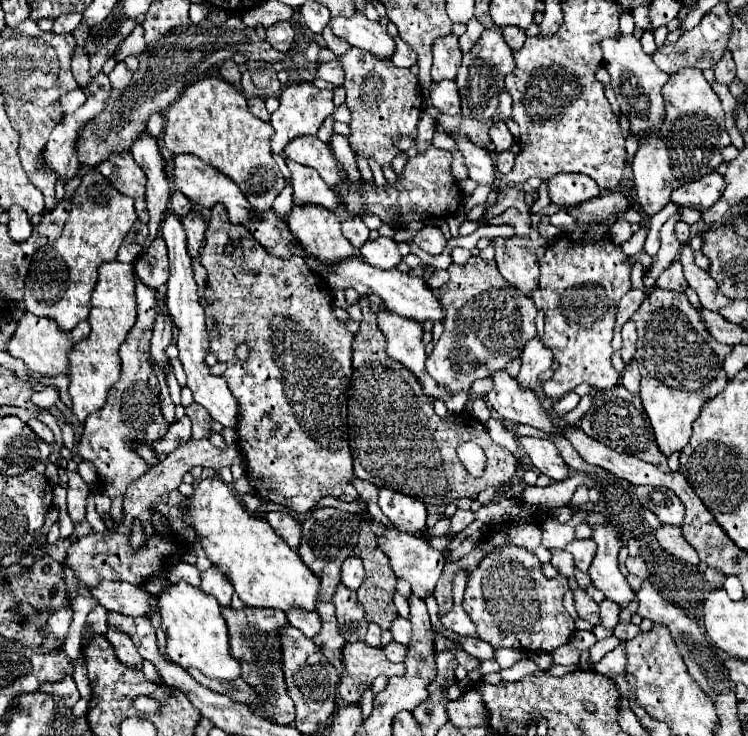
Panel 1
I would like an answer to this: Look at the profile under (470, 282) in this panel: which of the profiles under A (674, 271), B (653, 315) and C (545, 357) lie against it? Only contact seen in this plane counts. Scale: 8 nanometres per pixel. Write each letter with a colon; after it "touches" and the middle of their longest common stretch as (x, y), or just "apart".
A: apart
B: apart
C: touches (525, 344)

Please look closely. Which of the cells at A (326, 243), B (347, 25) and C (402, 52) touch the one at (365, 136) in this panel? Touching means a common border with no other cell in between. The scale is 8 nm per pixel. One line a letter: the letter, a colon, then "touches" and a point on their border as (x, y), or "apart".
A: apart
B: touches (370, 52)
C: touches (398, 65)

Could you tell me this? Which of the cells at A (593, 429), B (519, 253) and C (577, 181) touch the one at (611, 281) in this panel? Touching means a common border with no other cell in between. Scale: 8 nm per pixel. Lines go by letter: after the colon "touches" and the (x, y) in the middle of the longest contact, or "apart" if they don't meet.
A: touches (607, 388)
B: touches (539, 275)
C: touches (586, 201)

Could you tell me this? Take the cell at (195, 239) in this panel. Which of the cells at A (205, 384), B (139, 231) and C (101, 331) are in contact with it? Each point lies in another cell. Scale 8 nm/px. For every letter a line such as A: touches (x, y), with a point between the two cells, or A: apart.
A: touches (185, 240)
B: apart
C: apart

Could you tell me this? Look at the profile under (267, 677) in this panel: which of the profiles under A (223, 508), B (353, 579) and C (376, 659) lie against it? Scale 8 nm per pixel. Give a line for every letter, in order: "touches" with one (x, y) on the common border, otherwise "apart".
A: touches (266, 607)
B: apart
C: apart

